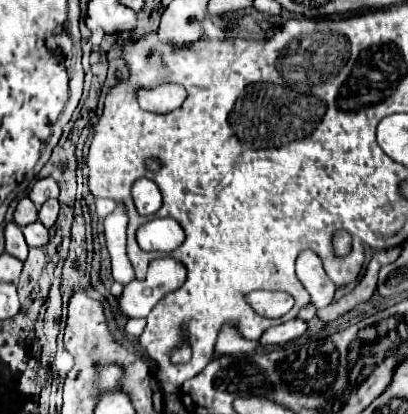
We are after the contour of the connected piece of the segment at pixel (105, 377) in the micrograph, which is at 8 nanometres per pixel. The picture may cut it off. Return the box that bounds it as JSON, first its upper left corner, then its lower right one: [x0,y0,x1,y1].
[98,365,122,391]

